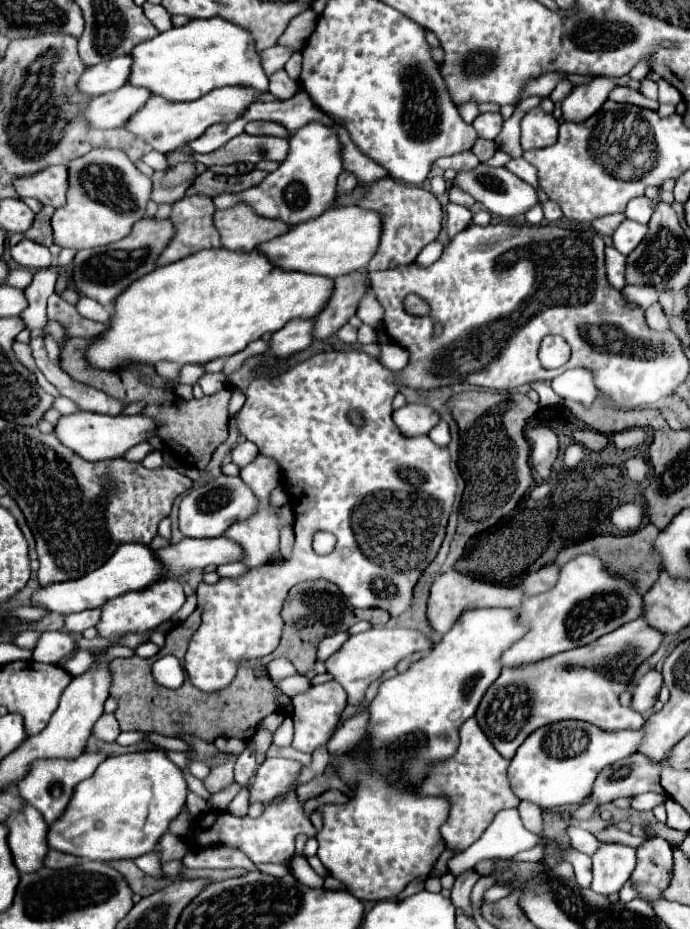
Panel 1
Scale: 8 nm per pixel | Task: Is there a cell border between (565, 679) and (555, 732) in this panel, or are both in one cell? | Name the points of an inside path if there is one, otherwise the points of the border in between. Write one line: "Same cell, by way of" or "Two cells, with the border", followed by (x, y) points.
Two cells, with the border (519, 748), (529, 735), (534, 734), (536, 730), (549, 725), (549, 723), (556, 723), (565, 719), (578, 719), (592, 723), (597, 727)

